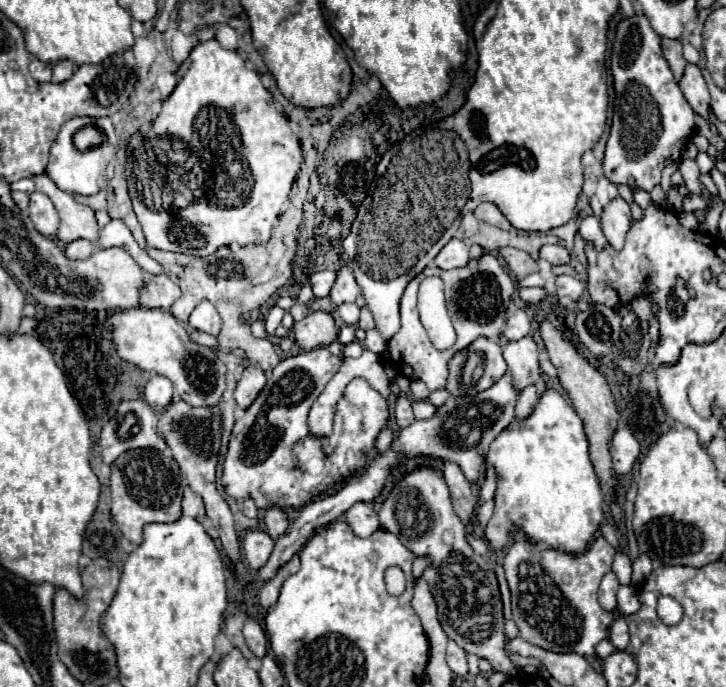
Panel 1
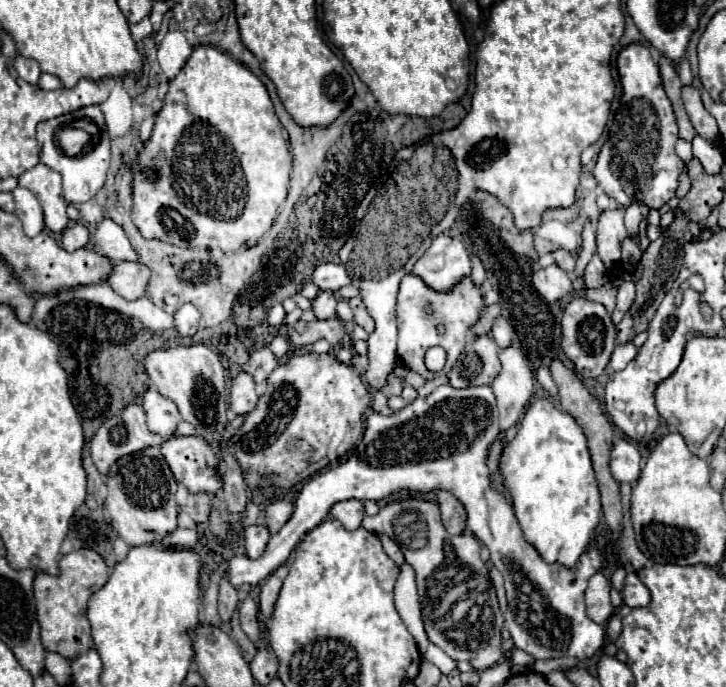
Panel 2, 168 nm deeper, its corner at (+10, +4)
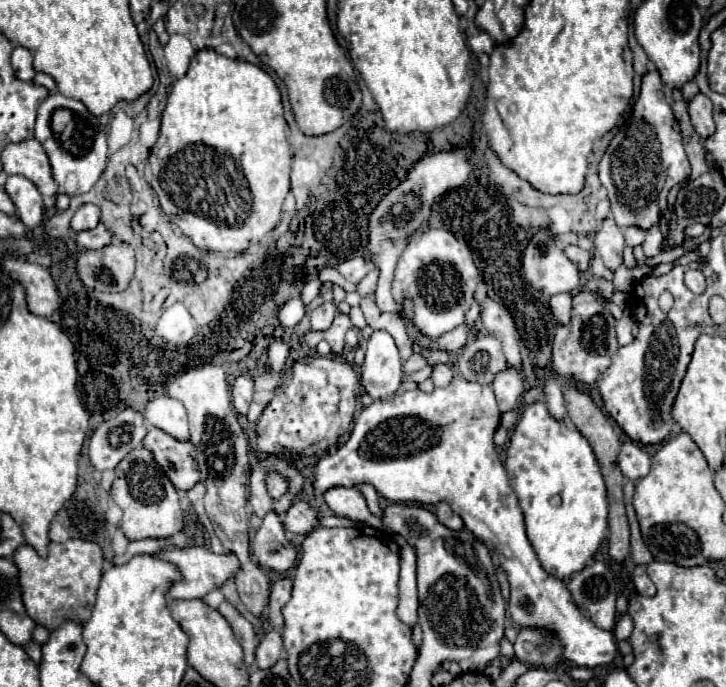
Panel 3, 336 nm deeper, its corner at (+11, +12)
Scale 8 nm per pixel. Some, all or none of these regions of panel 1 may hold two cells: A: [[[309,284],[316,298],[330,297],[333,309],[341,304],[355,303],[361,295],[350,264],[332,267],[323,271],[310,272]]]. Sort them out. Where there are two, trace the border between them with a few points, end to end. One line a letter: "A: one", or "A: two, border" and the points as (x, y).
A: two, border (337, 268), (334, 282), (329, 295)

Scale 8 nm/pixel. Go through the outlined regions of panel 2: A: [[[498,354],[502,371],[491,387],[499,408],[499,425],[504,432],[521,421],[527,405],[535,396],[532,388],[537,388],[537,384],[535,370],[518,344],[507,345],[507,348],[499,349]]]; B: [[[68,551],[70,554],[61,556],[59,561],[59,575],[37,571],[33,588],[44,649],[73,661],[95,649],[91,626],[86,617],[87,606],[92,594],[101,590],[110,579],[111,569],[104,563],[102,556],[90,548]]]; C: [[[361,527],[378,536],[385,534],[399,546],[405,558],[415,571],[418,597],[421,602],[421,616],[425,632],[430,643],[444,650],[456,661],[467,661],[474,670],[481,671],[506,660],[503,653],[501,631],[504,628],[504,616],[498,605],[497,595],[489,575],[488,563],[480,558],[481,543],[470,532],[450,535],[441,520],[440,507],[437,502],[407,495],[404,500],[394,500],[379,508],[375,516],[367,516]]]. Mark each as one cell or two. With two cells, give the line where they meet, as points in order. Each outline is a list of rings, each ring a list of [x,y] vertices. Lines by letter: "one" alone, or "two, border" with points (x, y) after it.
A: one
B: one
C: one

